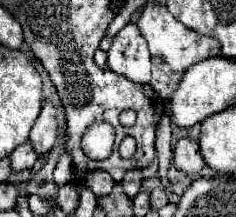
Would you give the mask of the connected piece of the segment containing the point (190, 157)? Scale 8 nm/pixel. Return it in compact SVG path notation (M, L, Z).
M181 138L173 150L173 164L185 174L199 172L205 166L203 156L199 152L199 142L193 138Z

